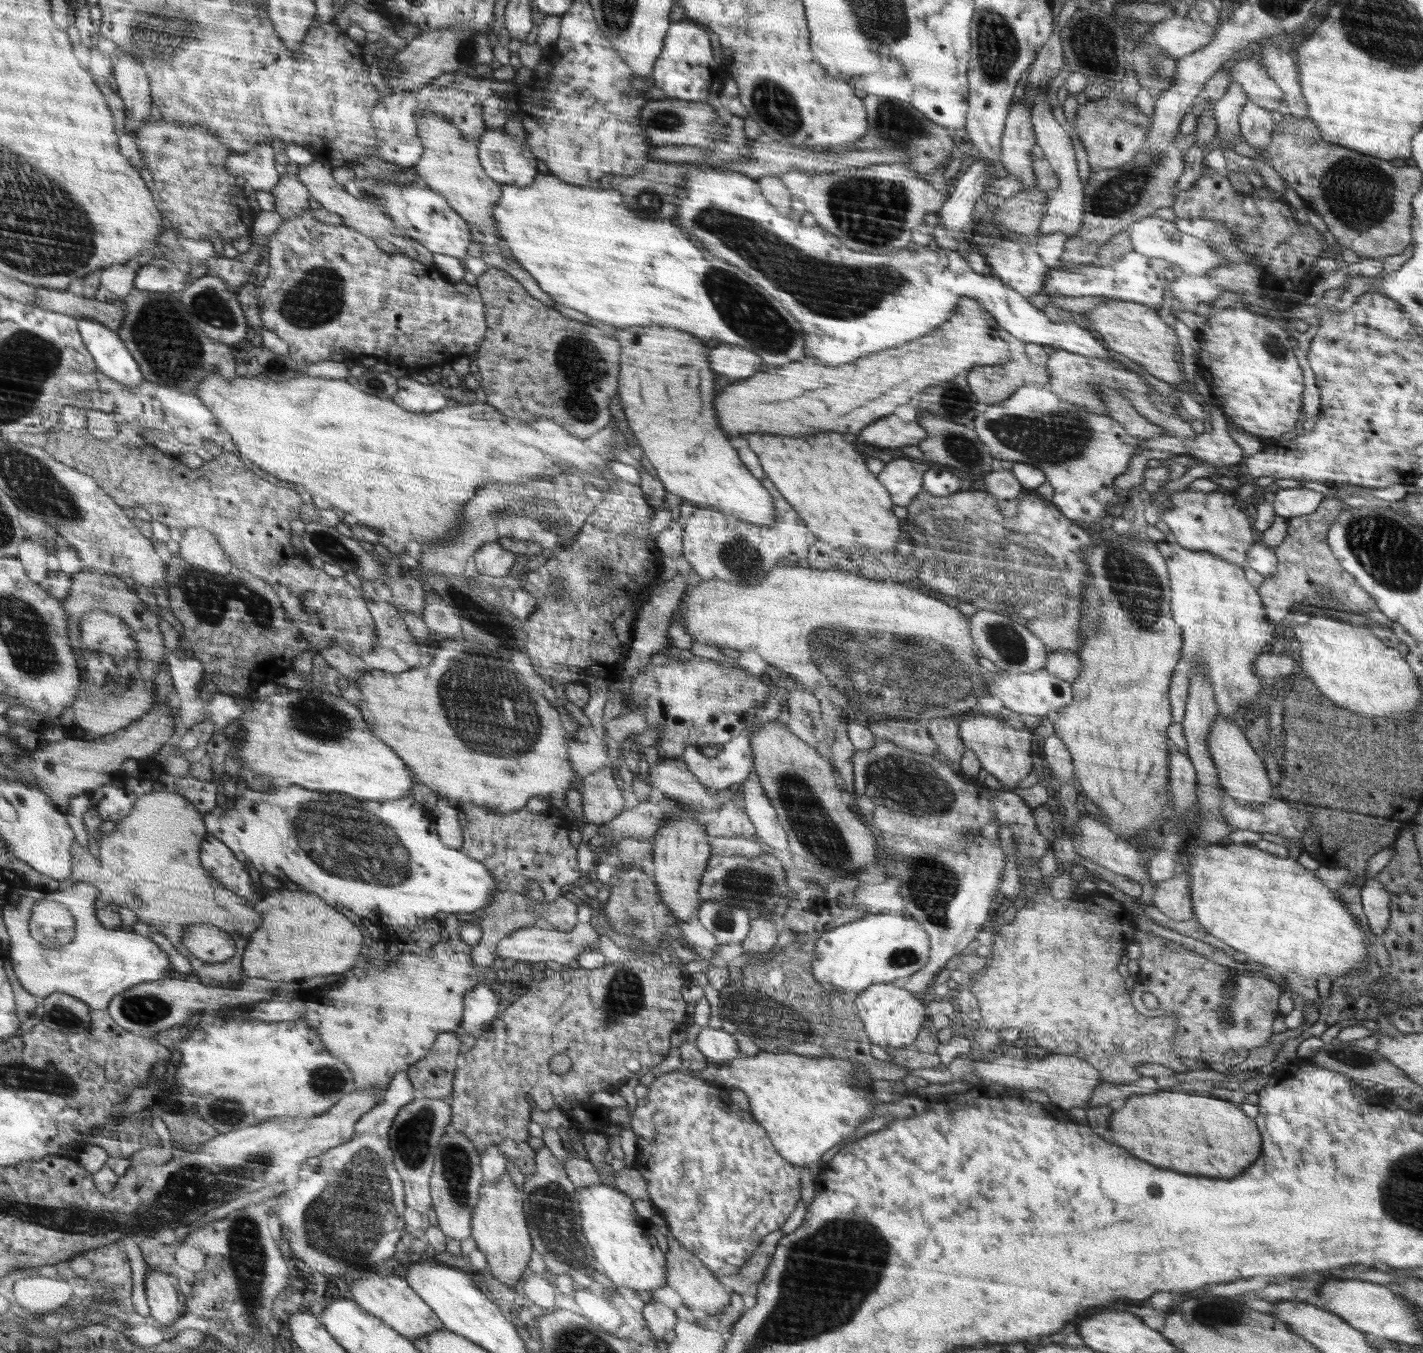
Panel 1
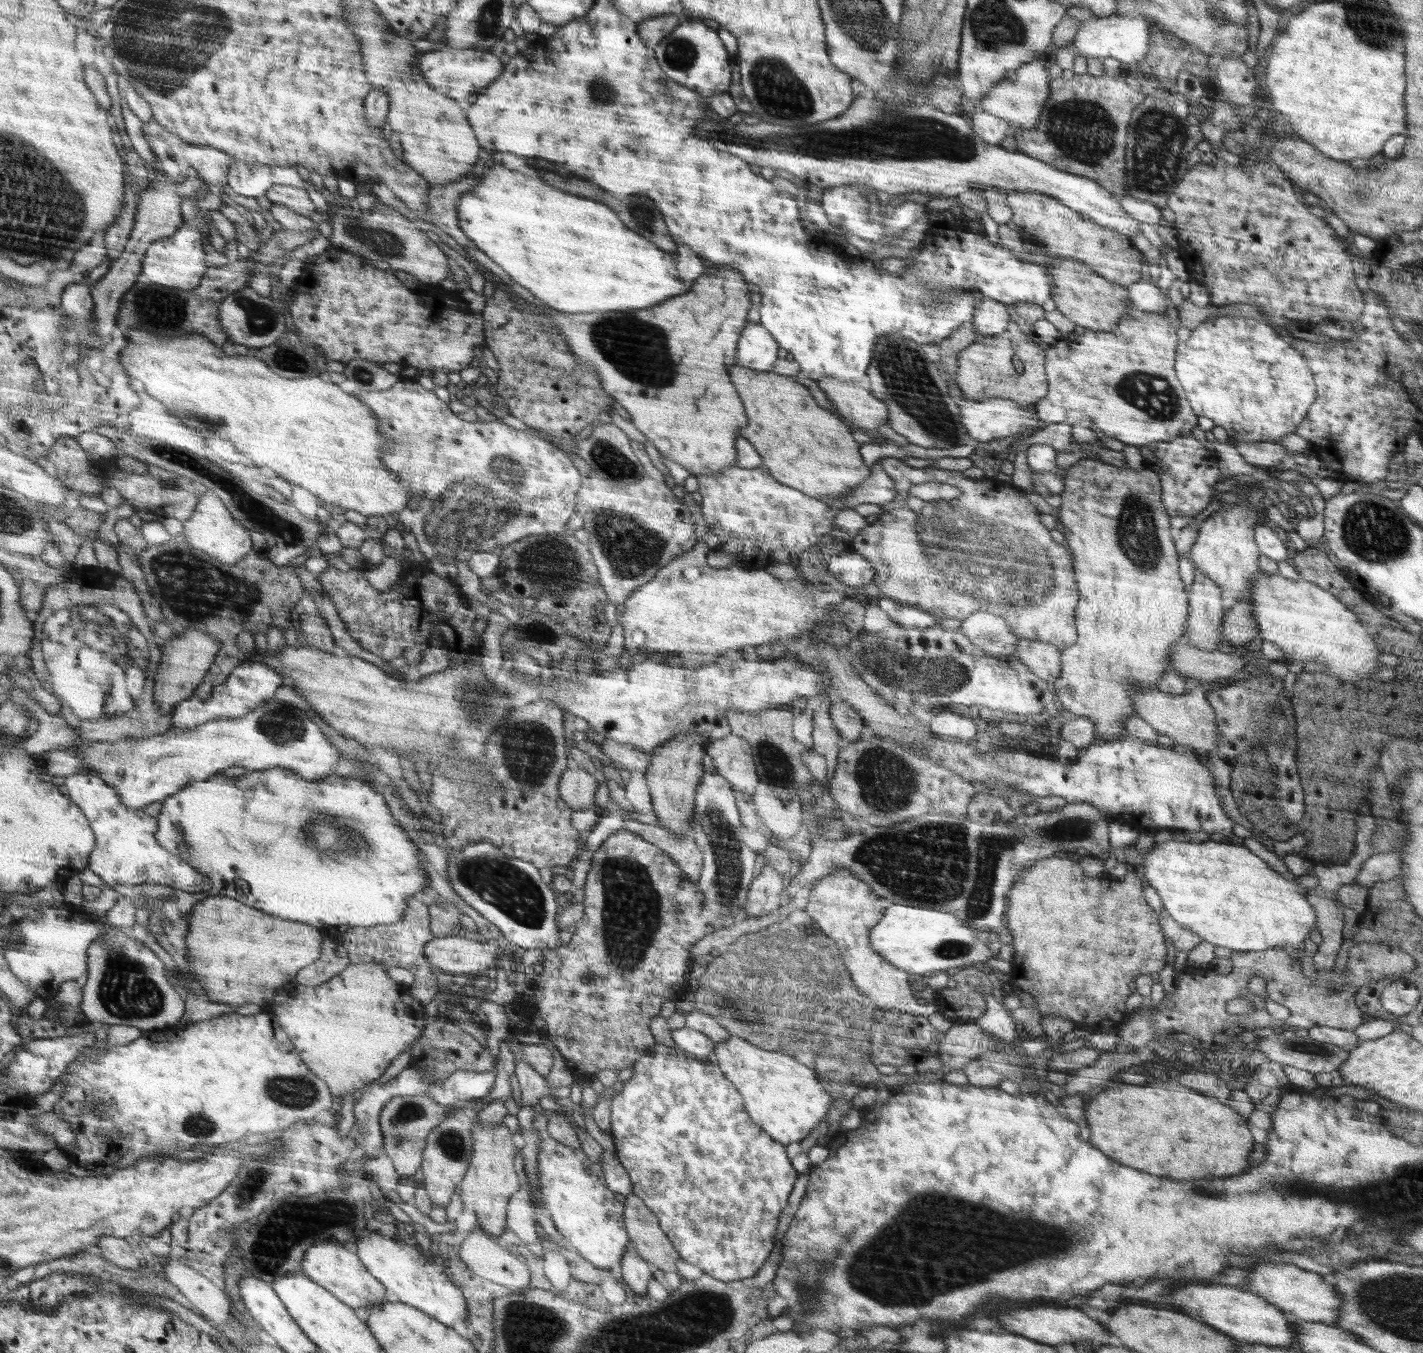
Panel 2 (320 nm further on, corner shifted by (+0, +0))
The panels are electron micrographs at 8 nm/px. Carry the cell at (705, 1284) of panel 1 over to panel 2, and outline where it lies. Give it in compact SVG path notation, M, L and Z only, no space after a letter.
M633 1194L625 1196L625 1225L636 1252L653 1269L680 1275L676 1260L680 1258L668 1235L659 1226L657 1216L646 1204Z

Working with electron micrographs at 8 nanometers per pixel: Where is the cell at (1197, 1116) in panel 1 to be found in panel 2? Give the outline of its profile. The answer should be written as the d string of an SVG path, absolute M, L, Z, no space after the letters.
M1159 1075L1152 1086L1130 1086L1123 1083L1098 1093L1089 1098L1086 1104L1086 1122L1090 1128L1090 1142L1098 1150L1106 1150L1116 1162L1126 1162L1136 1170L1146 1170L1148 1174L1170 1176L1174 1180L1192 1180L1192 1178L1224 1178L1240 1174L1244 1168L1249 1169L1249 1158L1254 1147L1254 1138L1250 1133L1247 1119L1236 1114L1229 1106L1224 1106L1212 1096L1204 1096L1192 1088L1171 1083Z

